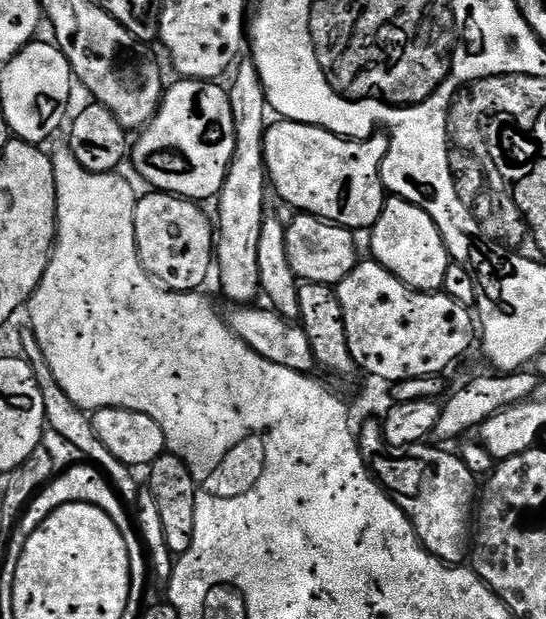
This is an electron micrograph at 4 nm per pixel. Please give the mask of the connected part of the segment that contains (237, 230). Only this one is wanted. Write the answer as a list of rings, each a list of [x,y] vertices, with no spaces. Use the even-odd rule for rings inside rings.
[[[250,56],[244,57],[234,67],[230,78],[231,86],[226,87],[226,92],[229,96],[229,108],[233,108],[235,143],[233,160],[229,160],[229,172],[225,176],[225,184],[221,184],[217,199],[217,274],[219,270],[219,286],[228,298],[228,303],[251,304],[261,294],[257,272],[257,243],[265,217],[263,192],[267,192],[269,188],[265,164],[265,132],[269,125],[269,107],[257,64]]]

